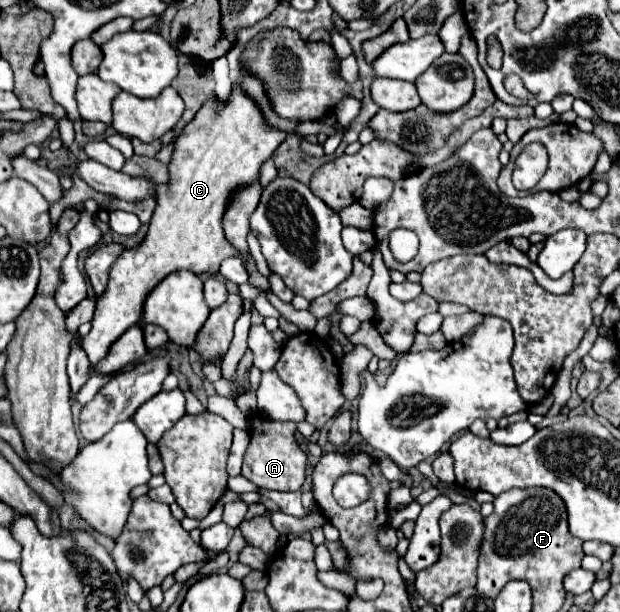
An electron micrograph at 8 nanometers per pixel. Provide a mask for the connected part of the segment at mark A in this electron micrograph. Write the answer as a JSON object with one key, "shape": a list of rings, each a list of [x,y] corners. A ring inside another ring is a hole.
{"shape":[[[254,412],[248,418],[250,444],[242,462],[242,476],[262,490],[300,490],[306,470],[306,454],[294,438],[294,422],[274,422]]]}

